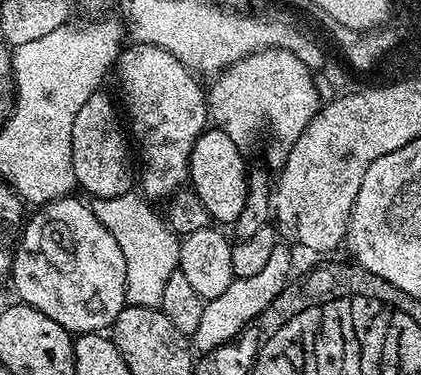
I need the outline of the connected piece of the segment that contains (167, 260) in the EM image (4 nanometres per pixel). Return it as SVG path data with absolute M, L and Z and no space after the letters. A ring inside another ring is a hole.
M131 192L120 197L97 198L91 203L91 210L104 228L115 237L124 255L125 274L130 274L126 283L126 300L132 306L139 302L152 302L159 307L164 287L174 270L178 269L181 241L166 225L165 221L148 206L141 195Z

